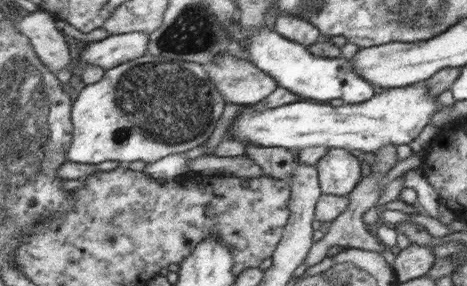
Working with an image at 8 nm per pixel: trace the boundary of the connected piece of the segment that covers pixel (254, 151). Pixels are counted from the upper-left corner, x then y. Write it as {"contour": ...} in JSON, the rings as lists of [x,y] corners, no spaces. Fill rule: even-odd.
{"contour":[[[245,145],[244,156],[253,160],[265,176],[278,180],[287,178],[296,167],[295,152],[284,148]]]}

